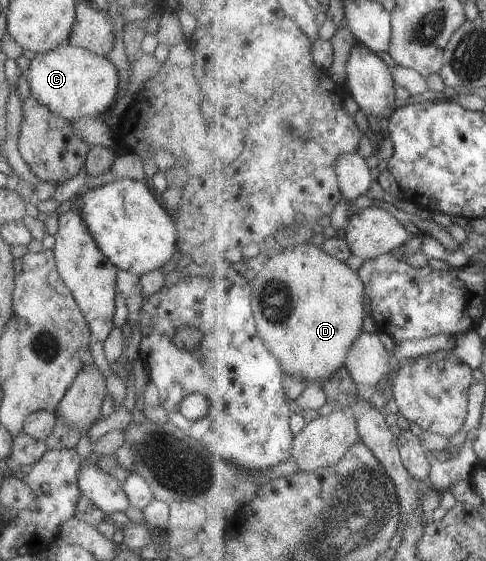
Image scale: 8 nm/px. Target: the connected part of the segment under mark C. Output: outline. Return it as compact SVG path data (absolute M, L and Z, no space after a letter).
M68 43L56 45L49 51L35 54L29 60L28 69L26 68L21 77L28 82L31 97L45 107L51 113L64 120L73 122L83 116L104 117L110 111L111 101L115 103L115 93L117 93L117 71L104 56L100 56L83 48L70 46Z

